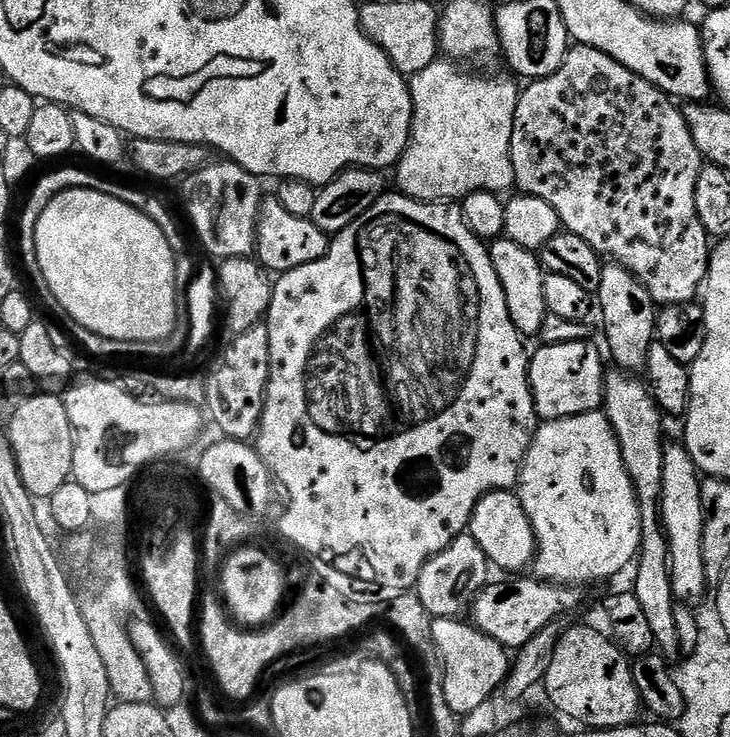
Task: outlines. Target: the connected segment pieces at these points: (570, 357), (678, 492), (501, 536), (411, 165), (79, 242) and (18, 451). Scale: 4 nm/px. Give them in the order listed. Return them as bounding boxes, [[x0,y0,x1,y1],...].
[[528,340,605,422],[660,443,709,606],[467,491,536,574],[395,58,521,202],[36,188,176,344],[6,394,74,498]]

